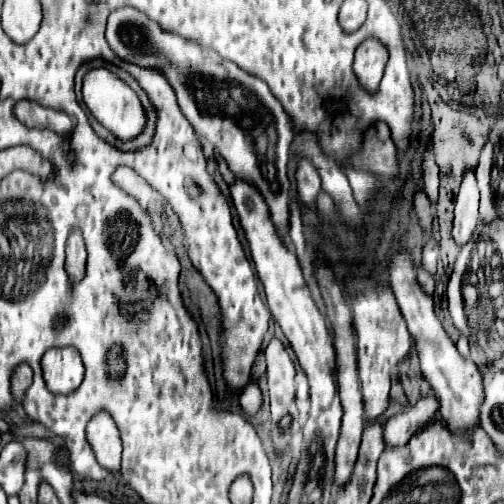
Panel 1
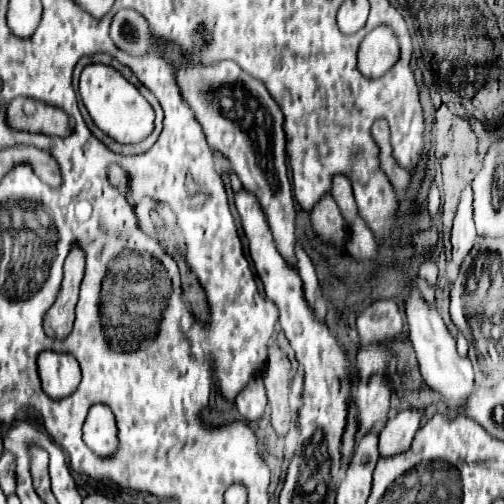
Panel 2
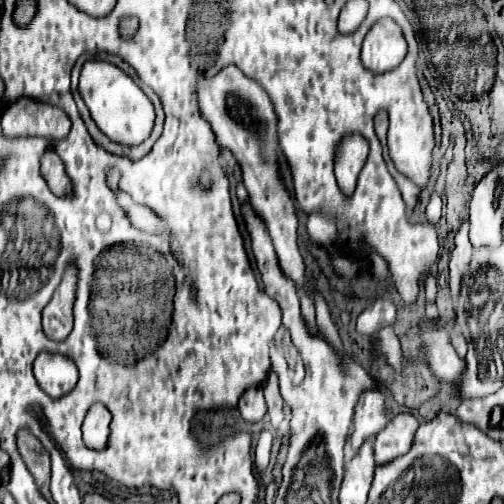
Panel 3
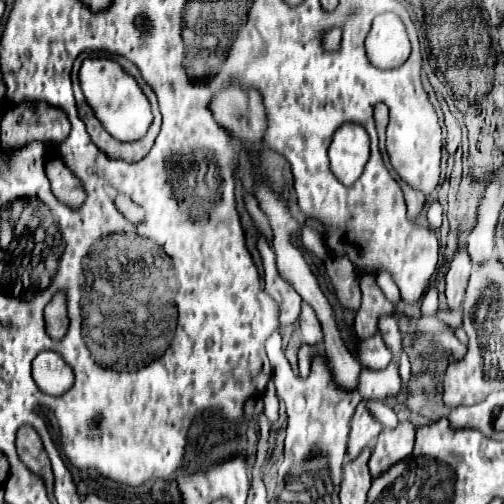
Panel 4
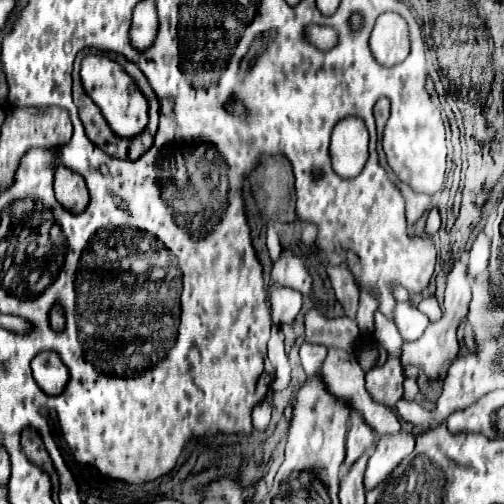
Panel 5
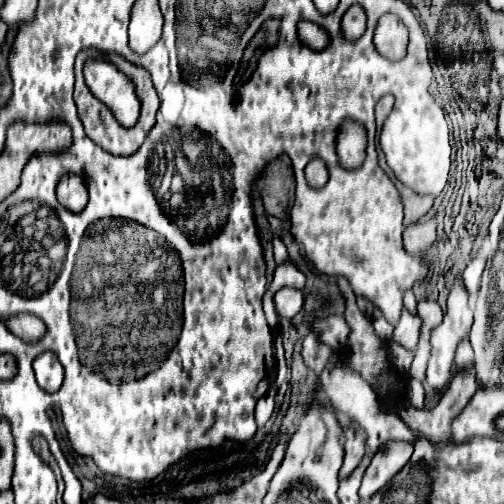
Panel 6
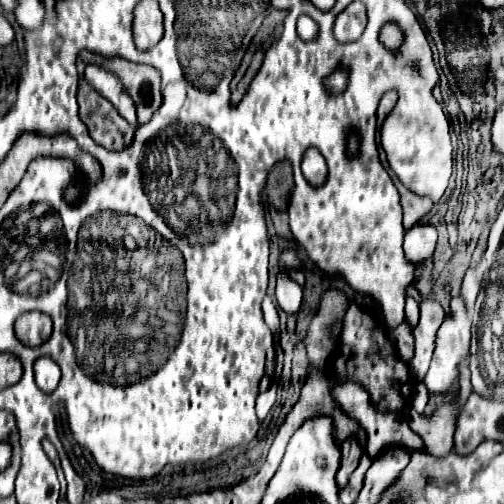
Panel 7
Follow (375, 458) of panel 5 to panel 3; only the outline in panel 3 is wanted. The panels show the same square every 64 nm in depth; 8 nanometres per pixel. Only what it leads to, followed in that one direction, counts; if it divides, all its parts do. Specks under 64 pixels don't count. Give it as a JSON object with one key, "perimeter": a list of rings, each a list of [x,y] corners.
{"perimeter":[[[402,412],[390,418],[386,428],[376,436],[376,444],[374,444],[376,462],[384,464],[406,454],[412,446],[416,428],[418,428],[418,420],[412,412]]]}

